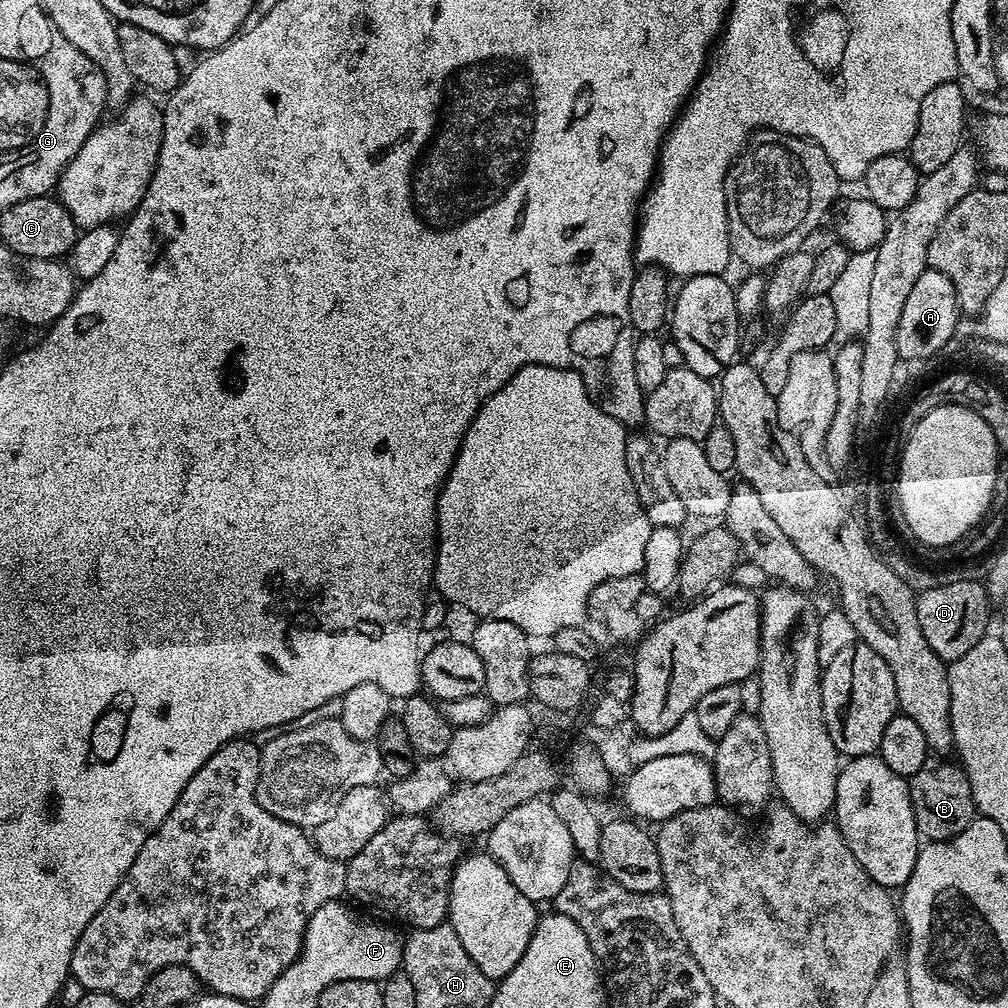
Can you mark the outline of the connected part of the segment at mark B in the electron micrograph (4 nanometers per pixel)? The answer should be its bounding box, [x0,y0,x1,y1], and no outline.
[908,758,978,842]

